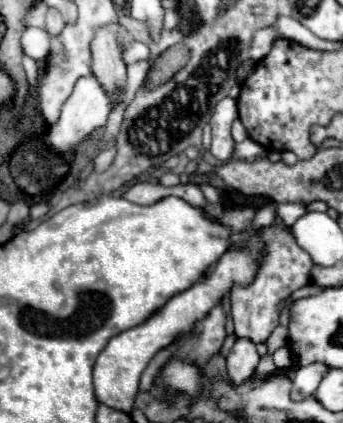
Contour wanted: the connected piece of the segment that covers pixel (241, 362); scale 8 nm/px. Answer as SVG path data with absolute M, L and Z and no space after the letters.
M239 338L227 356L227 376L233 384L247 382L259 364L259 354L251 340Z

